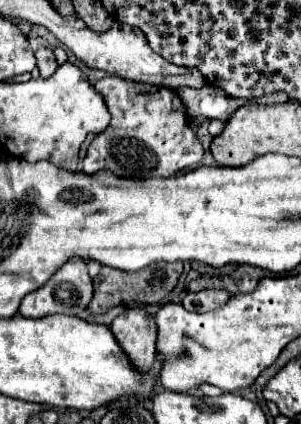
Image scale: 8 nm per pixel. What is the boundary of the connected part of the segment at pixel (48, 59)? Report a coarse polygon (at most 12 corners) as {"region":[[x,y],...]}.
{"region":[[51,49],[35,51],[41,77],[51,77],[59,67]]}

